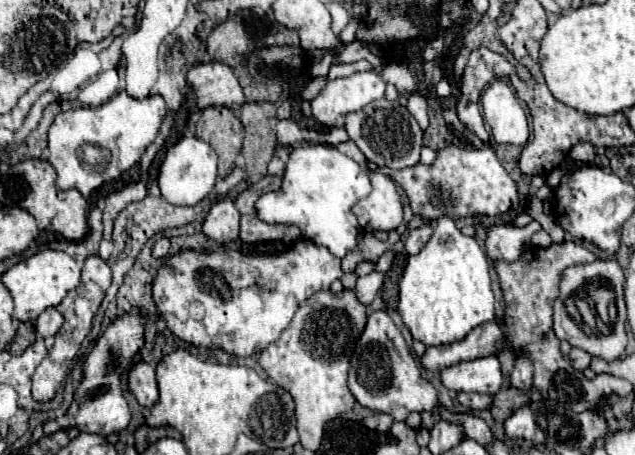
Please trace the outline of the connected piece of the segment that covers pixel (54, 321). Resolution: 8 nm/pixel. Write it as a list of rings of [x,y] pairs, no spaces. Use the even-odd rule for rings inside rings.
[[[47,308],[47,310],[43,310],[43,312],[39,314],[39,318],[35,320],[35,330],[37,330],[37,334],[41,334],[43,338],[47,338],[47,336],[55,336],[55,334],[59,332],[61,324],[63,324],[63,314],[57,312],[55,308]]]

